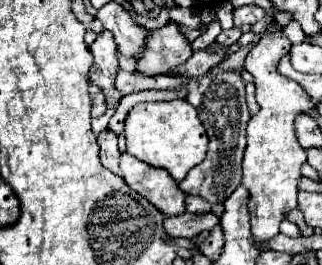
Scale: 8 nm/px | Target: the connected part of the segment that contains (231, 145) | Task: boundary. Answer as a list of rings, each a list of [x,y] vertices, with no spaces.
[[[119,70],[117,88],[123,94],[141,92],[141,90],[173,90],[173,88],[185,88],[187,102],[197,108],[201,122],[205,124],[207,136],[209,136],[209,152],[207,158],[195,166],[183,182],[179,182],[181,192],[201,196],[209,204],[225,202],[229,194],[241,184],[241,162],[245,152],[245,126],[249,122],[249,110],[245,104],[245,84],[243,78],[237,72],[221,72],[221,74],[205,74],[197,80],[177,80],[173,76],[145,76],[141,72],[125,72]]]

